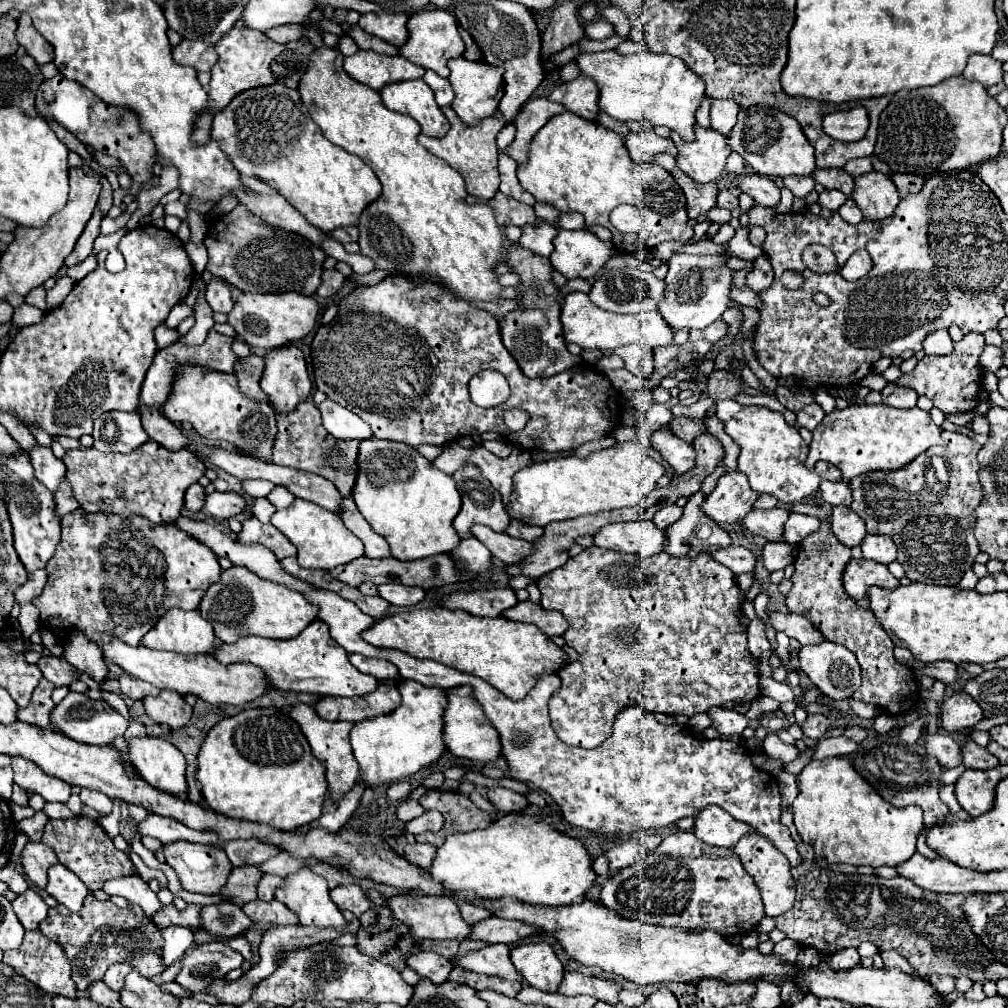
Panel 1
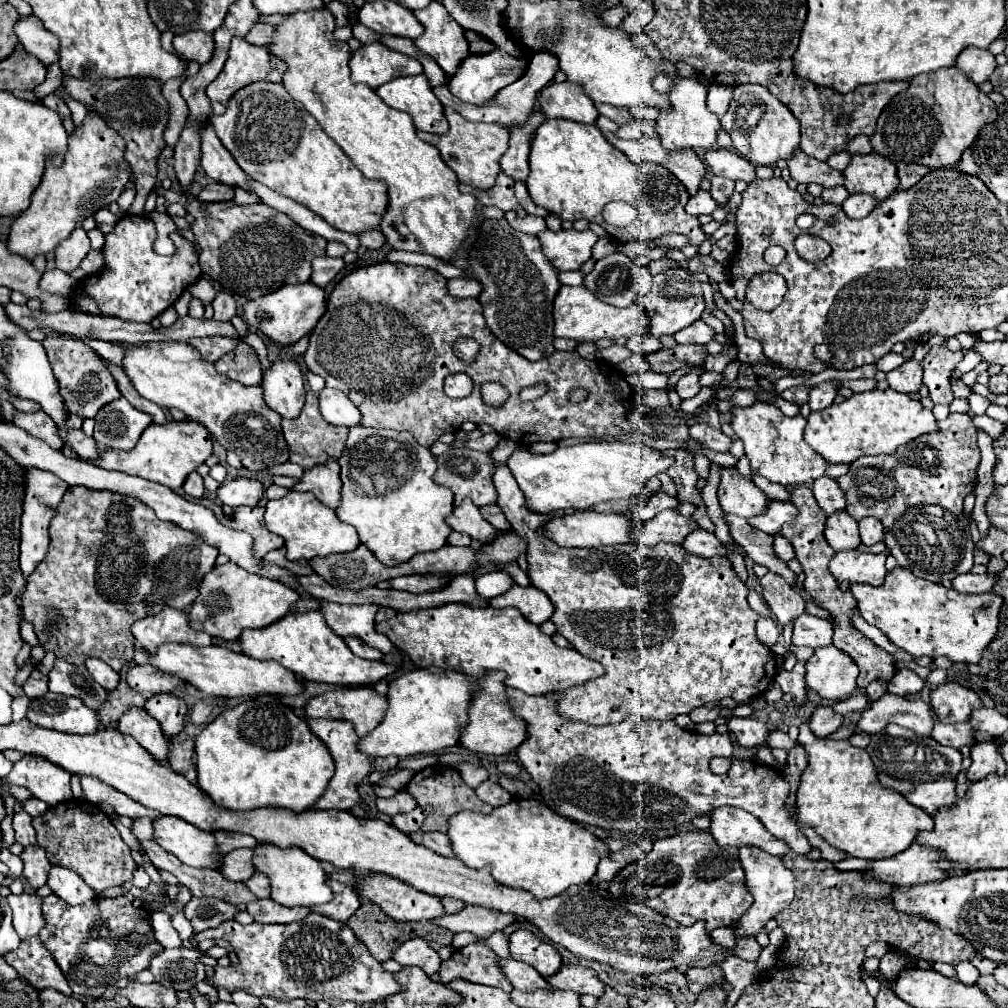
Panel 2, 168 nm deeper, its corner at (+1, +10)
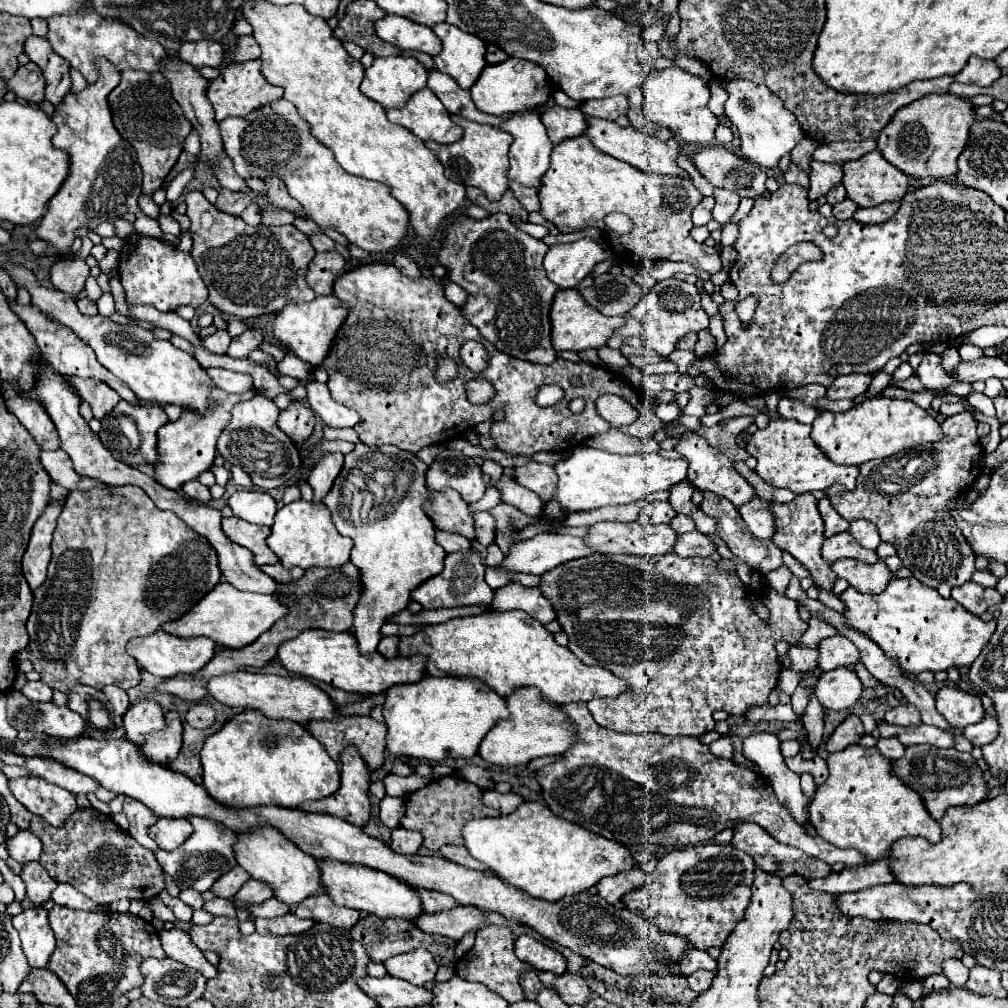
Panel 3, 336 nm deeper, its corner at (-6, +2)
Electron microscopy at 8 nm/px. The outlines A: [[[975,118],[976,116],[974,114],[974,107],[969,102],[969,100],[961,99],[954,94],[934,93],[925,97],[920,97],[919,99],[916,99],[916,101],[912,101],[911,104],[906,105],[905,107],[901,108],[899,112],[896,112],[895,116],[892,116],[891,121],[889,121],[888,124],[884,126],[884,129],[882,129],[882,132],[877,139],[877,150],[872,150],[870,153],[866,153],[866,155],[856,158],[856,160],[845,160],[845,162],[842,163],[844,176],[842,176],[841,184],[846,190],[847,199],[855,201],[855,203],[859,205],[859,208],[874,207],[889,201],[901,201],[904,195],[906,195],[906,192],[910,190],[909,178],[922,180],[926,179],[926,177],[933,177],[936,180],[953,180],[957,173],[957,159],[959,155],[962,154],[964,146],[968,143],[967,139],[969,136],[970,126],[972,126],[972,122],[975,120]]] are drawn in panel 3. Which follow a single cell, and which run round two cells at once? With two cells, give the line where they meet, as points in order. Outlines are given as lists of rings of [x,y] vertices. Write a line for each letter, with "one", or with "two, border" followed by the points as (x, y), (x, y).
A: two, border (877, 149), (886, 160), (908, 178)

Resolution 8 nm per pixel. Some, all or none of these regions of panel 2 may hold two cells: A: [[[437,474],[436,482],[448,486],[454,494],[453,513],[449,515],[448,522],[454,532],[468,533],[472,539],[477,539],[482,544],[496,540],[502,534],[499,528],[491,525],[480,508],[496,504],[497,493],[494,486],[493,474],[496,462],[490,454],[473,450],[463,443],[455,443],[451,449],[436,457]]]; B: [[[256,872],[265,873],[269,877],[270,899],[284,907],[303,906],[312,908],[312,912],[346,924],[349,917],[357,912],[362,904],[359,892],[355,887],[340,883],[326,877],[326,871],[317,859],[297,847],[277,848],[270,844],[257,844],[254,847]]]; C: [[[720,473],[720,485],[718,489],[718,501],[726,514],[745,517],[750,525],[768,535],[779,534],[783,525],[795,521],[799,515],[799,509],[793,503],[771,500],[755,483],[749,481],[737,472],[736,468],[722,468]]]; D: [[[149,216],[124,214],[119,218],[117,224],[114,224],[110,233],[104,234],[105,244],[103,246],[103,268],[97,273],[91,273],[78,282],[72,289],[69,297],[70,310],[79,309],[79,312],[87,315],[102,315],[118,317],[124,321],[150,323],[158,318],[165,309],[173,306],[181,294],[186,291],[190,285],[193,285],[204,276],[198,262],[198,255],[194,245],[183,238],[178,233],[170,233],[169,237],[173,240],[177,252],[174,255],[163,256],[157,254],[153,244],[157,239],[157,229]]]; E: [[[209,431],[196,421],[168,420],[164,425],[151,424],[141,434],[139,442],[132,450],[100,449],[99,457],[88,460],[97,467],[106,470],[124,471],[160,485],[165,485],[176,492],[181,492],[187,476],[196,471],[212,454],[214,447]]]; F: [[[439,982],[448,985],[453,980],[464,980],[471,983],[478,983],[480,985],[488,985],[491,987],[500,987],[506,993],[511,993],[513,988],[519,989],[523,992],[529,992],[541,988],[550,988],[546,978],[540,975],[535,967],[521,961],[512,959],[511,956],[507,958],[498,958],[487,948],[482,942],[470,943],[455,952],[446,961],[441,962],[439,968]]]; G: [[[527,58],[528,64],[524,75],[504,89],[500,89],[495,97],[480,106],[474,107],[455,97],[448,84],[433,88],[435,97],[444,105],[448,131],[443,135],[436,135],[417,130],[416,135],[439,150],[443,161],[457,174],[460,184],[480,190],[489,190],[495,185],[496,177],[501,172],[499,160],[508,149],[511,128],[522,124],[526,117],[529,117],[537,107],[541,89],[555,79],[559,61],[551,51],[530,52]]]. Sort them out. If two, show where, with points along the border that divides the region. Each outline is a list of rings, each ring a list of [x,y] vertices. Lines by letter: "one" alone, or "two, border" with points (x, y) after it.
A: two, border (454, 507), (458, 506), (464, 499), (469, 499), (480, 507)
B: two, border (327, 878), (325, 882), (332, 891), (333, 898), (328, 903), (315, 904), (311, 907)
C: two, border (772, 501), (764, 512), (751, 516), (748, 520)
D: one
E: one
F: two, border (498, 958), (497, 964), (501, 972), (513, 987)
G: two, border (444, 106), (451, 106), (469, 120), (500, 123), (510, 129)

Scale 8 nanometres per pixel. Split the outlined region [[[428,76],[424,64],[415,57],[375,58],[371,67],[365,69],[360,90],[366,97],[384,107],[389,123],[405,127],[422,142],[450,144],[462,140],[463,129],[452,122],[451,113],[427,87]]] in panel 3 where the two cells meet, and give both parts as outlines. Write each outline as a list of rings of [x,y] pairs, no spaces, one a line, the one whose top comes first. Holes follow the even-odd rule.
[[[397,56],[375,58],[370,68],[365,69],[363,81],[360,85],[361,93],[372,101],[382,105],[384,110],[400,109],[414,93],[427,87],[429,72],[424,64],[411,56]]]
[[[429,87],[414,93],[400,109],[386,110],[389,123],[411,131],[422,142],[450,144],[462,140],[463,129],[452,122],[451,113]]]

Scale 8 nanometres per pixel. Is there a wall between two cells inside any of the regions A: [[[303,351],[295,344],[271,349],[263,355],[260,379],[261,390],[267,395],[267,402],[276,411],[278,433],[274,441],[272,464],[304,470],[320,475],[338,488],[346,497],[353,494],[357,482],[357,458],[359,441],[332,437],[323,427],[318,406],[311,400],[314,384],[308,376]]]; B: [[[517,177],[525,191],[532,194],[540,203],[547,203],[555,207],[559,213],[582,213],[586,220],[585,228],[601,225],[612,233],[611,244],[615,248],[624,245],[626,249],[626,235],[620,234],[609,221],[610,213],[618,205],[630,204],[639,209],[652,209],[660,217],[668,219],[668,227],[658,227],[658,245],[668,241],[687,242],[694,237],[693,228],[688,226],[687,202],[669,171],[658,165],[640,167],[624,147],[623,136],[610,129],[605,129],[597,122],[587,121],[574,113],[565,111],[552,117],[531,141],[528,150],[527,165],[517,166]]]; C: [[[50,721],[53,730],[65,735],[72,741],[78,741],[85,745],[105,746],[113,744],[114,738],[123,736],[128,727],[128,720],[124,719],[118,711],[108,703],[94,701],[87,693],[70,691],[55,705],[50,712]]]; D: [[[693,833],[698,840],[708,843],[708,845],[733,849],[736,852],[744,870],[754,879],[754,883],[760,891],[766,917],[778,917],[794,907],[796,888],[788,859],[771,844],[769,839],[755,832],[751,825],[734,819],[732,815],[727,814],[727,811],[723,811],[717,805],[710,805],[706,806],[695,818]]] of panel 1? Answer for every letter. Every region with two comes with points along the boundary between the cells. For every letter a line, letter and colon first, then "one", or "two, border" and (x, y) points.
A: two, border (310, 397), (300, 402), (287, 414), (276, 412)
B: one
C: one
D: two, border (755, 832), (744, 835), (733, 848)

